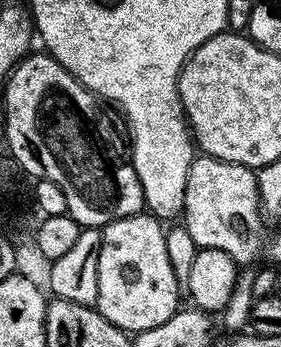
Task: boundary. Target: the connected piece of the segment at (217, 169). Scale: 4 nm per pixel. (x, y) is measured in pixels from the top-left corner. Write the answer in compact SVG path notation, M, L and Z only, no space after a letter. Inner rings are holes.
M197 155L186 178L186 202L182 224L188 228L197 249L213 248L230 254L237 265L248 266L264 244L265 217L260 211L256 172L251 168L222 162L213 156Z

